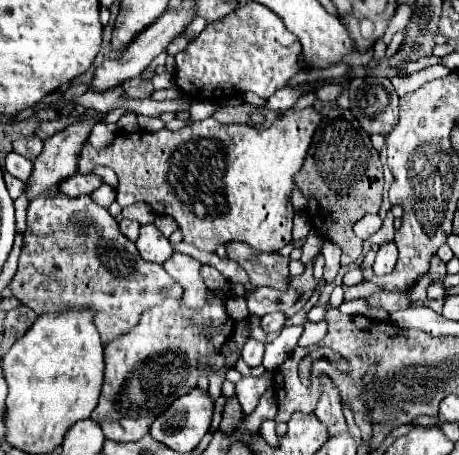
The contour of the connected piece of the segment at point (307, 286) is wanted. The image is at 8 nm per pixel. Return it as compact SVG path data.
M313 263L305 265L305 273L303 275L291 279L291 287L299 289L299 291L313 291L315 287L317 289L323 289L323 285L325 285L323 281L321 283L315 283L315 279L313 279Z

